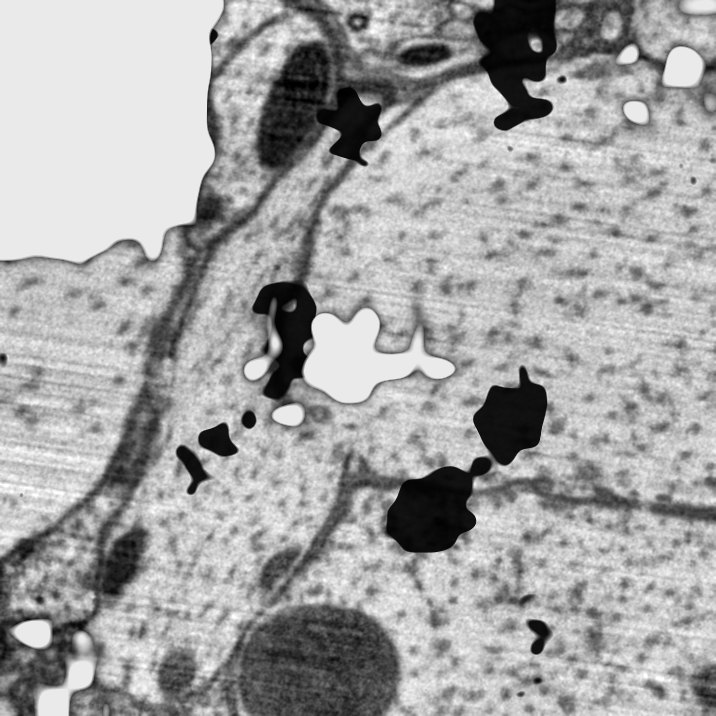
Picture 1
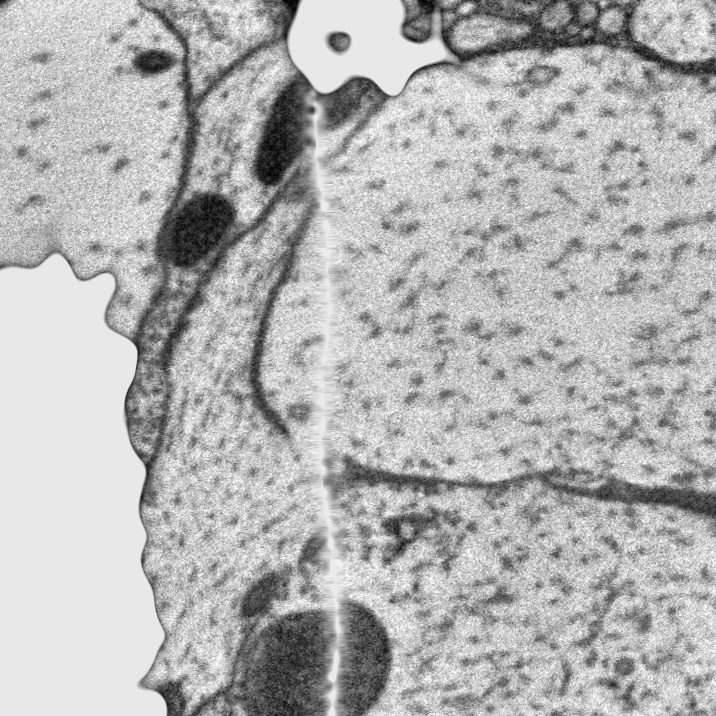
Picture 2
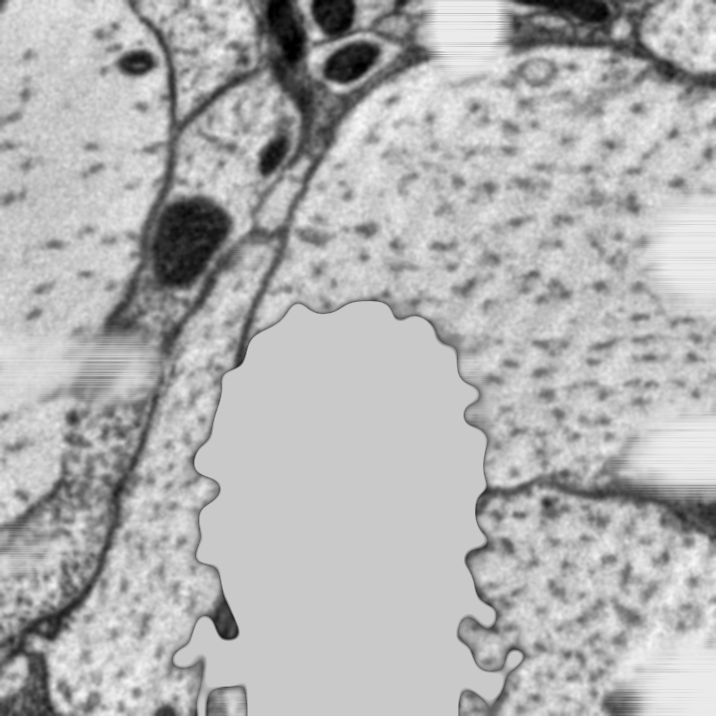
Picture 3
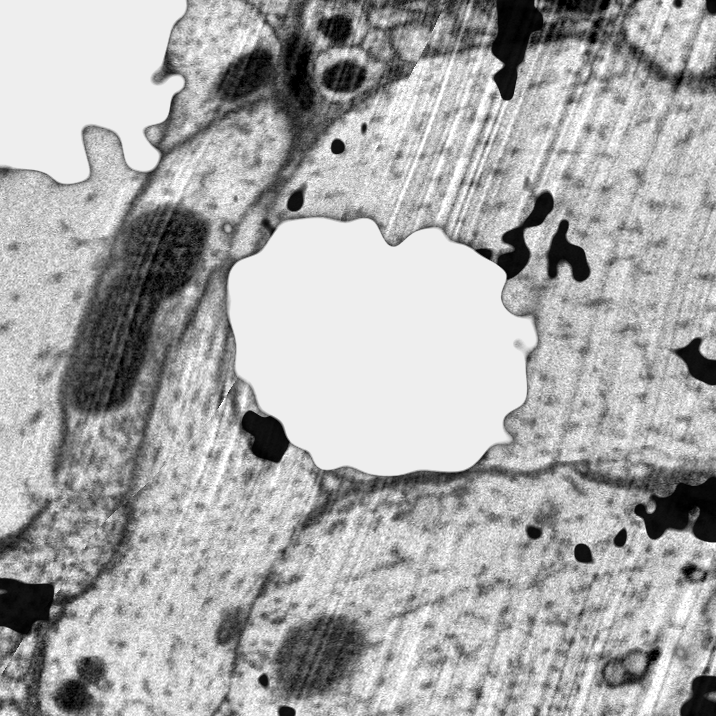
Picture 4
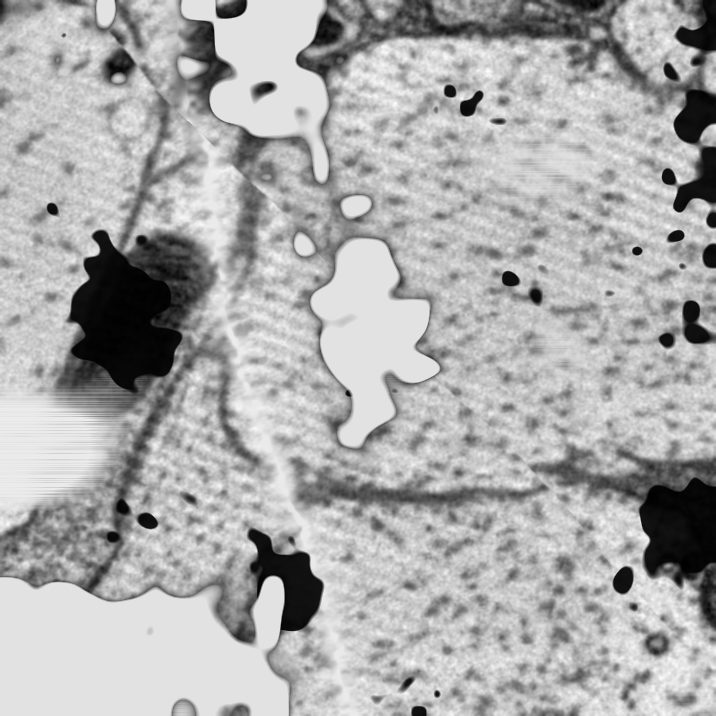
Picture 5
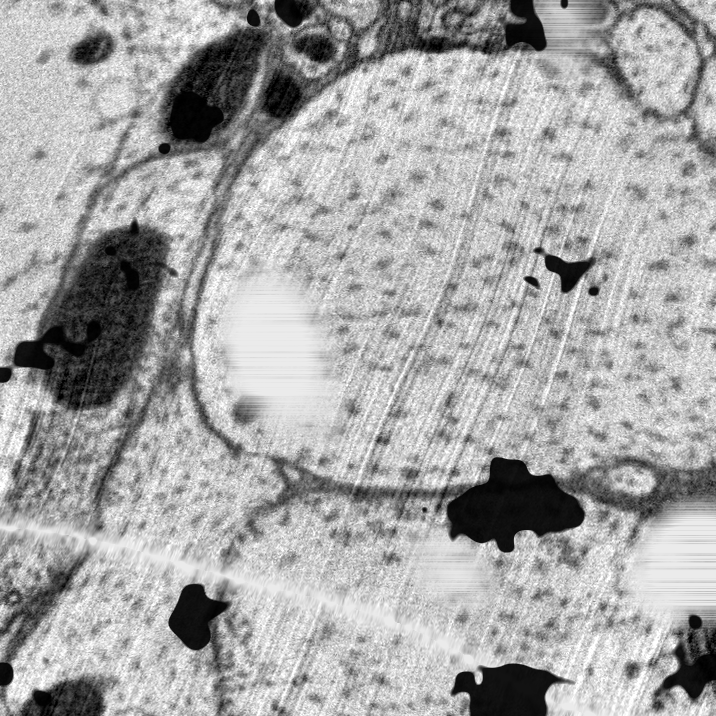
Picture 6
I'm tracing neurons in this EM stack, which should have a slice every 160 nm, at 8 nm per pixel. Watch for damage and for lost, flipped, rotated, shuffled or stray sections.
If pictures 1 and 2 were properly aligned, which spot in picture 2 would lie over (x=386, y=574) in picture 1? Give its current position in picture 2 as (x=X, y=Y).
(x=386, y=566)

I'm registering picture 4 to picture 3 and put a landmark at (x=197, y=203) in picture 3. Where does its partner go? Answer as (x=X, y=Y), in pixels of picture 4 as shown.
(x=192, y=201)

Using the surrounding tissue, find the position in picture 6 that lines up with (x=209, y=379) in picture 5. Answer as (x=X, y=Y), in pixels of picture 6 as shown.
(x=188, y=357)

